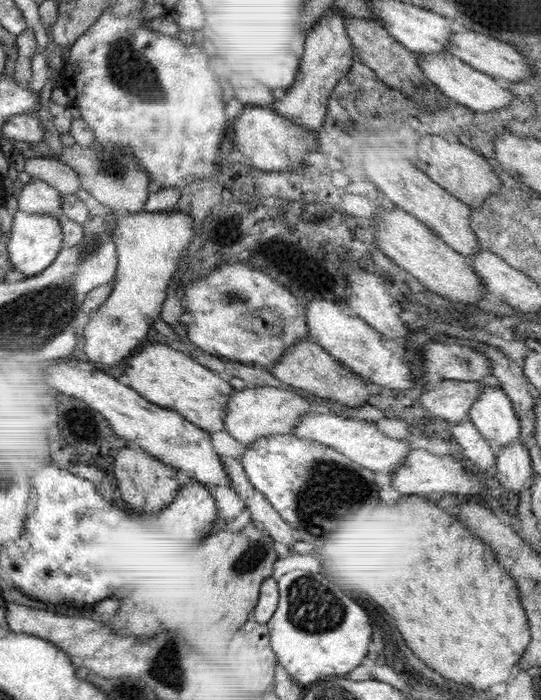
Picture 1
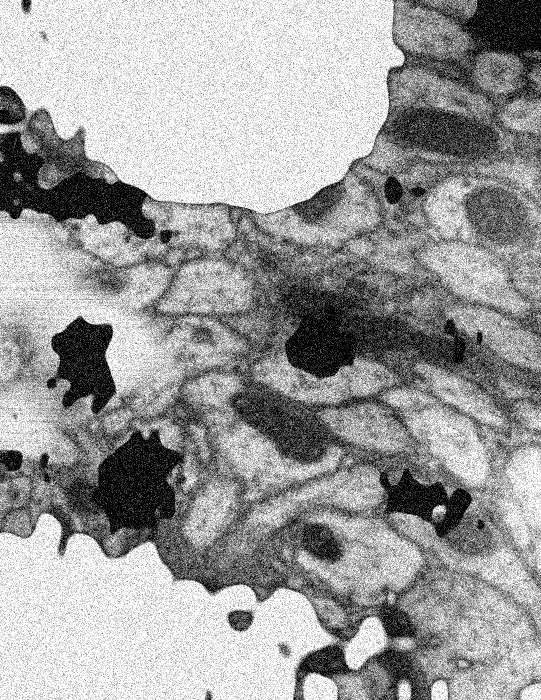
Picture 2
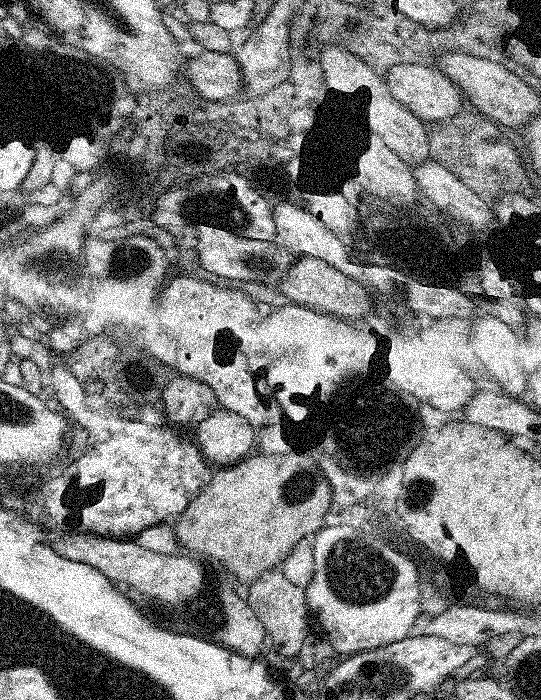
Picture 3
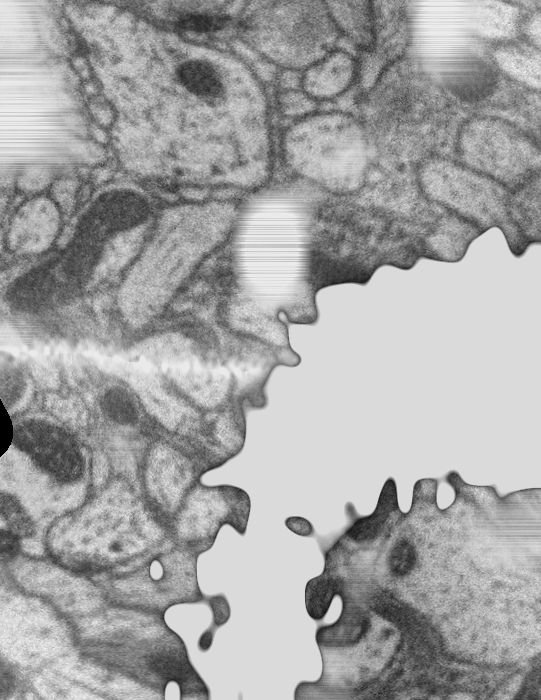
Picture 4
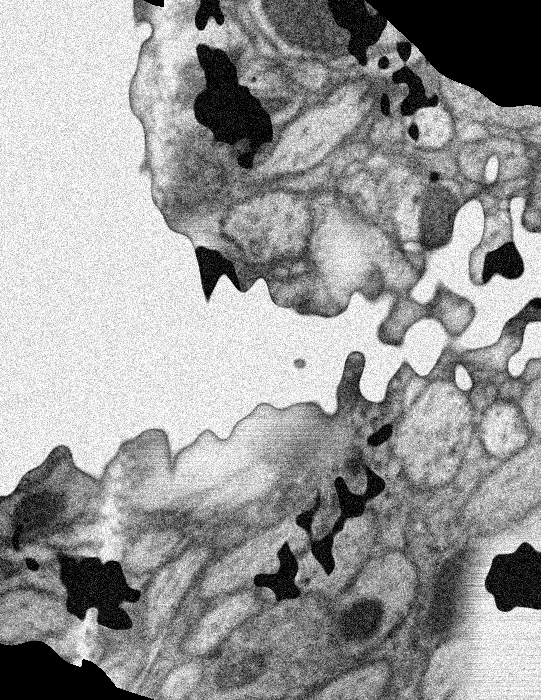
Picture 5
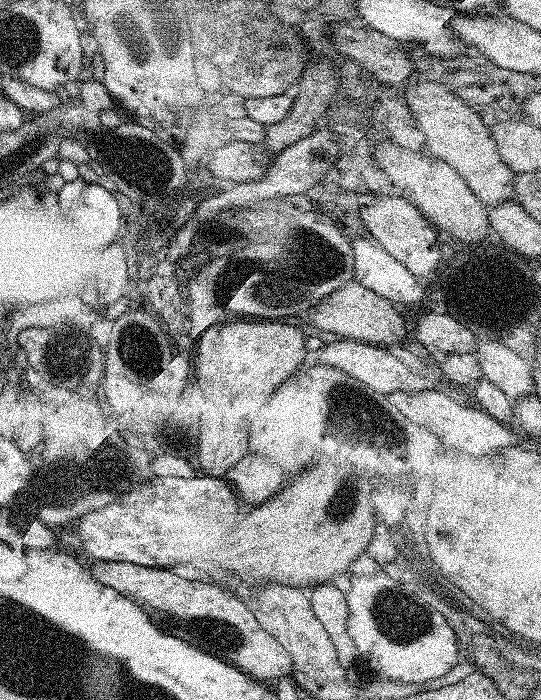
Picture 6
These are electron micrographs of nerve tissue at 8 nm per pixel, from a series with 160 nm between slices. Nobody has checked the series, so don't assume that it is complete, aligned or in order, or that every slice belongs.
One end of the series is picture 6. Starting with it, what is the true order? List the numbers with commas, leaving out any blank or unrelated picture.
6, 3, 1, 4, 5, 2

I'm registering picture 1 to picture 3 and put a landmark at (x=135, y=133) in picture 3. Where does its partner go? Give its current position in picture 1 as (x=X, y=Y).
(x=159, y=207)

